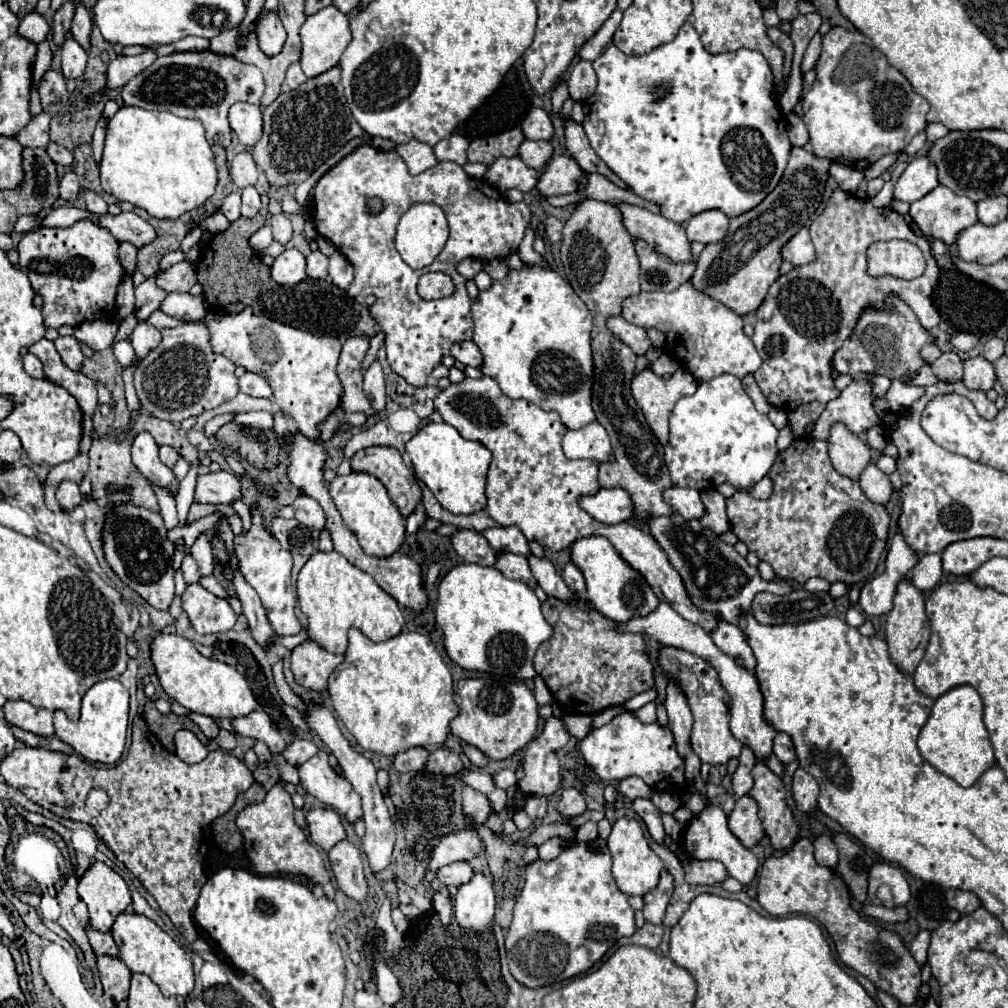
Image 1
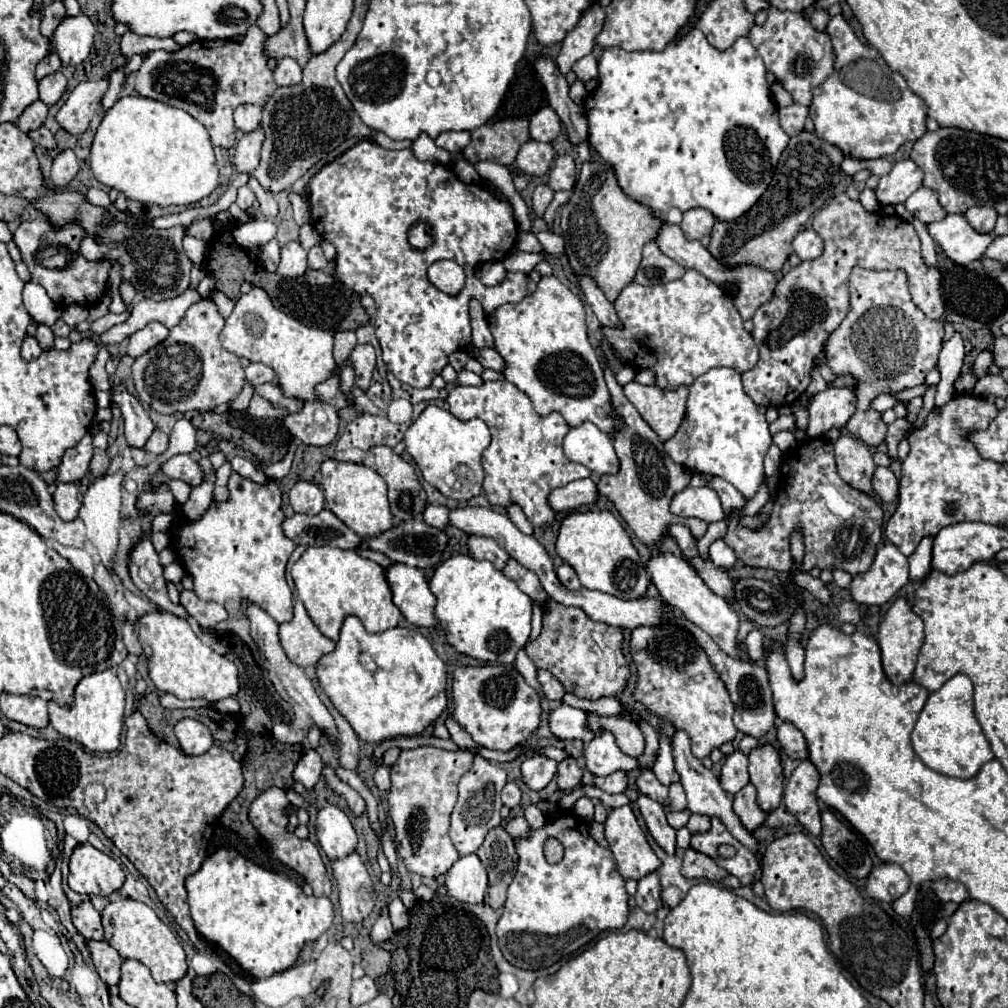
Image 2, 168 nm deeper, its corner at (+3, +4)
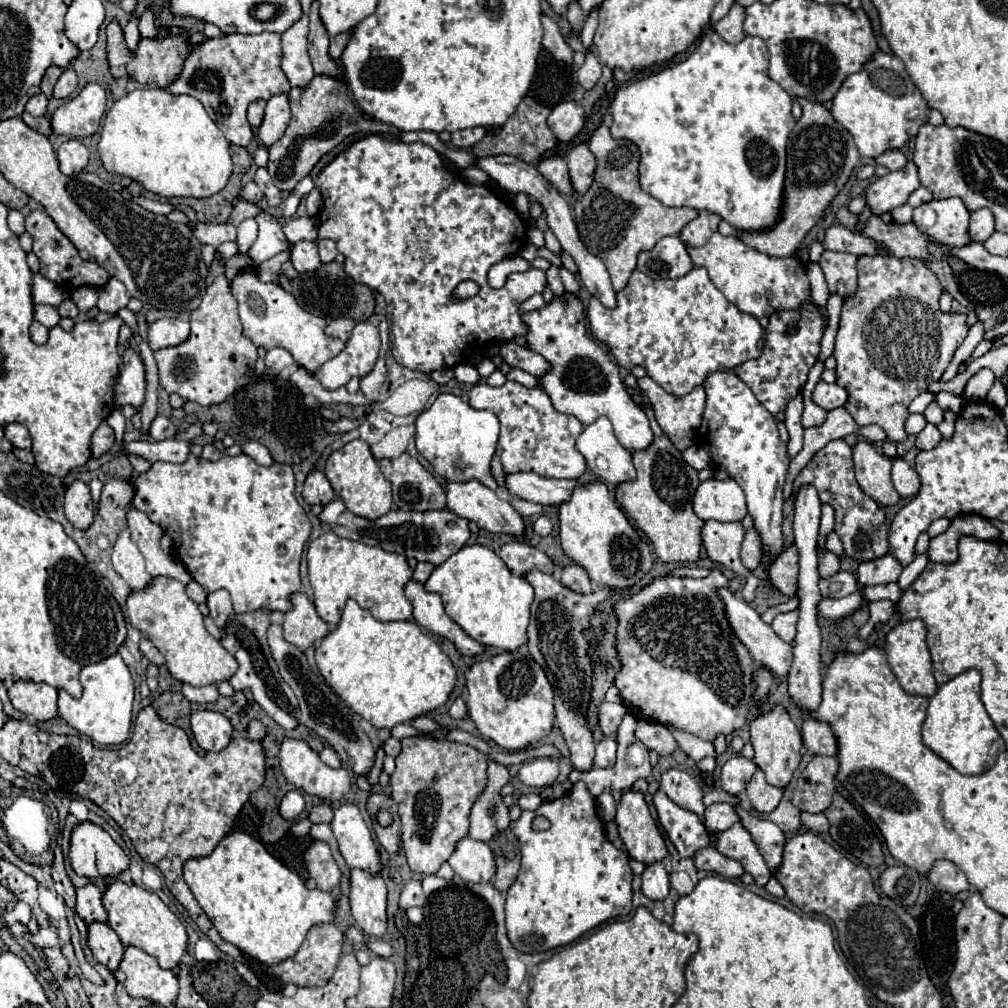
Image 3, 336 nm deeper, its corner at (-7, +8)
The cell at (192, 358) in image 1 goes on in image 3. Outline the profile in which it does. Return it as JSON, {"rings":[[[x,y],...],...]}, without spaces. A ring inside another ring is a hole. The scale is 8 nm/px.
{"rings":[[[217,254],[211,266],[215,280],[207,286],[207,292],[201,300],[201,306],[191,312],[191,334],[189,338],[171,348],[155,352],[159,366],[159,384],[167,394],[179,394],[183,400],[197,402],[201,406],[213,406],[225,402],[239,388],[247,386],[255,374],[257,348],[251,340],[241,334],[241,322],[237,312],[237,300],[233,298],[223,264],[217,262]]]}

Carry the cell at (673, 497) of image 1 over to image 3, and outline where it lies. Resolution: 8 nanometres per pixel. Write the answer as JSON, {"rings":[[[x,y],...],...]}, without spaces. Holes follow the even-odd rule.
{"rings":[[[707,480],[701,482],[695,498],[693,512],[701,520],[717,520],[717,522],[735,522],[747,516],[745,496],[741,486],[735,480]]]}

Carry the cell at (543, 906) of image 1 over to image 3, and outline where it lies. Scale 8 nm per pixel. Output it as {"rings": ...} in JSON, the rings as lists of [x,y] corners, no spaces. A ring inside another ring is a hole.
{"rings":[[[583,782],[573,784],[571,792],[563,798],[553,802],[543,802],[533,812],[523,812],[517,822],[511,822],[511,830],[519,838],[523,858],[519,876],[507,892],[505,916],[507,916],[509,940],[519,952],[537,952],[537,950],[545,952],[571,944],[589,930],[601,926],[603,922],[627,916],[631,912],[633,872],[629,866],[629,856],[625,850],[615,848],[605,838],[603,822],[595,812],[595,800]],[[537,816],[545,816],[551,822],[551,828],[545,832],[533,830],[531,824]]]}

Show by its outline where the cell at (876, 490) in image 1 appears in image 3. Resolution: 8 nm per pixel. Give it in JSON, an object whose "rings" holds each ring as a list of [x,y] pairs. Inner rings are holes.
{"rings":[[[901,458],[893,460],[891,476],[893,476],[893,486],[899,492],[899,496],[909,498],[909,496],[915,496],[919,492],[919,486],[921,486],[919,476],[905,460],[901,460]]]}

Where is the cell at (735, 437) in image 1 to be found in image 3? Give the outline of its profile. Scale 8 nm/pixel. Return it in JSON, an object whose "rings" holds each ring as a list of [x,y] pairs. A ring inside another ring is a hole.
{"rings":[[[733,370],[713,372],[703,382],[707,394],[707,406],[703,422],[699,426],[695,444],[705,448],[715,468],[723,468],[743,488],[749,514],[755,520],[755,528],[763,540],[763,558],[777,556],[783,546],[781,536],[781,508],[783,508],[783,484],[787,476],[787,448],[779,438],[777,422],[771,412],[755,398],[751,388],[735,376]]]}

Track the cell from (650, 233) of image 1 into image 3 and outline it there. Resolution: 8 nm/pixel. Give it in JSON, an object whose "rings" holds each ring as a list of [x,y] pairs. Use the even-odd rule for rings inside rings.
{"rings":[[[715,232],[705,246],[687,246],[687,254],[695,266],[707,268],[711,282],[725,294],[731,304],[755,318],[771,316],[775,310],[797,310],[805,300],[811,298],[809,280],[799,260],[791,256],[775,258],[755,252],[737,236],[721,236]]]}

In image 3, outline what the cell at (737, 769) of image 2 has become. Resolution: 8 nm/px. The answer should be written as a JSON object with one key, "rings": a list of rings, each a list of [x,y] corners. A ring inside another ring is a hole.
{"rings":[[[737,754],[725,762],[721,776],[719,776],[719,784],[725,792],[729,792],[733,796],[741,796],[755,770],[757,770],[757,766],[753,760]]]}

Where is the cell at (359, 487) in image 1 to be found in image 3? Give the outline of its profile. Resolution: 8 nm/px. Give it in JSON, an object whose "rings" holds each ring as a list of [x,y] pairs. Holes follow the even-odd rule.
{"rings":[[[353,440],[345,444],[341,450],[333,452],[327,458],[325,464],[325,474],[335,490],[335,494],[345,502],[347,510],[351,510],[357,516],[375,520],[383,514],[387,514],[393,506],[393,496],[391,496],[391,484],[389,480],[381,474],[379,464],[369,452],[369,446],[363,440]]]}

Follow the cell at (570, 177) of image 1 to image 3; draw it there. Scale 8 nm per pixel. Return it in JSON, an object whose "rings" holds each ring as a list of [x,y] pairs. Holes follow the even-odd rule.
{"rings":[[[579,144],[567,154],[565,160],[569,166],[569,176],[571,176],[571,184],[573,184],[575,192],[585,194],[593,180],[595,156],[591,154],[591,150],[585,144]]]}

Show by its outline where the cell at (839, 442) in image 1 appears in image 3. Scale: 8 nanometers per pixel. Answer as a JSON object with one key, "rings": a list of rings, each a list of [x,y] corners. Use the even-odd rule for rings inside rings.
{"rings":[[[861,440],[853,446],[855,478],[865,494],[877,500],[881,506],[897,504],[899,494],[891,482],[891,460],[877,452],[873,444]]]}

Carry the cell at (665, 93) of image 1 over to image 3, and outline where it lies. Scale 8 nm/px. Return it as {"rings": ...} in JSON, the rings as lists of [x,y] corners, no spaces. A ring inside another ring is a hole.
{"rings":[[[715,30],[707,32],[701,40],[701,44],[697,46],[697,50],[685,58],[683,62],[679,62],[677,66],[667,66],[659,72],[643,72],[643,70],[631,70],[631,72],[623,72],[621,68],[613,70],[613,78],[617,82],[617,92],[615,98],[609,104],[609,114],[613,116],[613,124],[611,124],[611,136],[615,136],[617,140],[631,140],[641,154],[641,162],[639,162],[639,184],[641,188],[651,194],[653,198],[657,198],[659,202],[663,202],[665,206],[689,206],[695,210],[709,210],[719,214],[723,220],[727,220],[735,230],[747,230],[747,232],[757,232],[763,228],[769,228],[771,224],[775,224],[775,220],[779,218],[779,208],[781,208],[781,196],[783,196],[783,180],[785,180],[785,148],[787,148],[787,138],[795,126],[795,118],[791,116],[791,96],[775,82],[769,78],[767,72],[767,46],[763,44],[761,38],[757,36],[745,36],[745,40],[741,40],[739,44],[727,44],[723,38],[719,38],[719,34]]]}

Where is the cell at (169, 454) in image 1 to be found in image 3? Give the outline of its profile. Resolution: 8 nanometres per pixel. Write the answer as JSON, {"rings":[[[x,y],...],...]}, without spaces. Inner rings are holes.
{"rings":[[[157,416],[157,418],[153,420],[151,428],[149,428],[149,434],[151,434],[153,440],[171,440],[171,438],[175,438],[177,428],[175,428],[175,424],[173,424],[169,418]]]}

